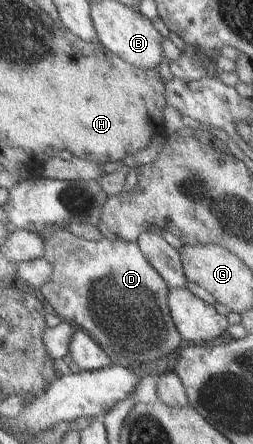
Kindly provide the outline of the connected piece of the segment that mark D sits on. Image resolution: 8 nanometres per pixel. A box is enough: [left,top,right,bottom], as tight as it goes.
[37,228,183,366]

